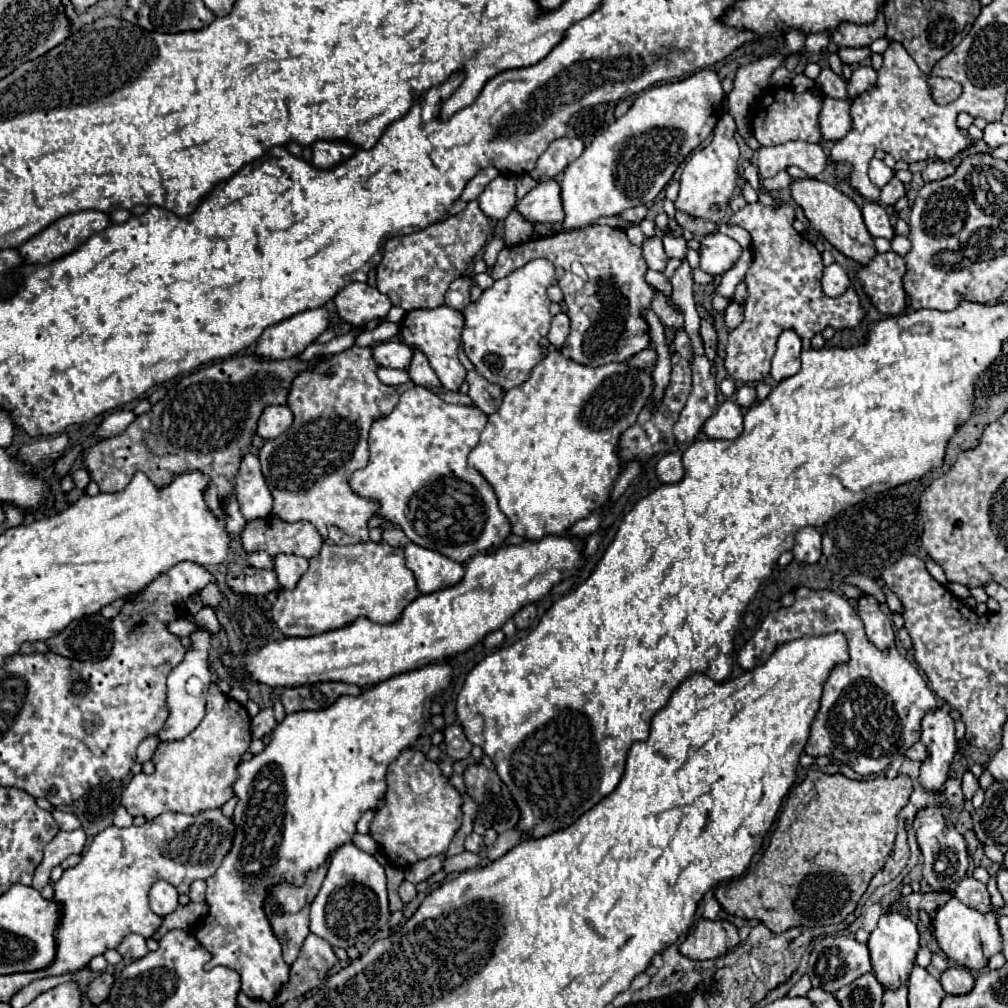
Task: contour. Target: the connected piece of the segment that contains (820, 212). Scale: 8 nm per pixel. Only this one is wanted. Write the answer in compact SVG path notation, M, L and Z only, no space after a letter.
M796 179L790 185L790 191L792 191L794 201L804 209L812 227L818 233L822 233L838 251L842 251L848 259L854 259L860 265L868 265L874 259L874 253L876 253L874 239L864 225L860 207L850 197L846 197L836 187L818 179Z

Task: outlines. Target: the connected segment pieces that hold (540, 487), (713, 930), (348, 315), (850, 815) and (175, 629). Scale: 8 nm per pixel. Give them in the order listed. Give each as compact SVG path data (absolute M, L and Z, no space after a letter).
M550 351L540 363L536 363L530 377L522 385L512 387L510 391L506 391L500 409L488 417L486 429L482 431L482 437L480 437L480 445L472 449L472 453L468 455L468 463L474 469L478 469L484 475L484 479L492 485L492 489L498 497L498 503L500 503L500 511L508 517L514 535L524 537L524 539L542 539L546 535L562 535L576 521L586 519L592 511L600 509L610 499L612 489L614 489L614 481L622 473L622 459L620 459L620 451L618 451L618 441L620 441L622 433L630 425L636 423L642 409L648 405L648 401L652 397L652 391L654 391L654 379L646 369L630 367L628 363L606 363L606 365L600 365L600 367L588 367L588 365L576 363L572 359L566 359L560 351Z
M700 919L680 945L680 953L694 961L706 961L728 953L738 943L738 931L732 923Z
M350 283L346 285L336 297L336 311L338 315L352 325L364 325L374 319L384 319L388 309L392 307L390 299L382 295L378 289L370 287L368 283Z
M810 769L806 777L792 787L782 803L770 845L756 863L756 869L744 877L722 883L714 897L730 915L760 921L772 933L782 933L790 927L820 927L844 921L854 909L870 879L884 865L896 829L896 815L908 803L912 793L910 777L898 775L888 779L878 775L866 781L852 781L844 775L826 775Z
M180 617L176 621L167 624L166 627L171 633L187 639L188 646L185 647L189 647L190 633L192 633L192 631L195 629L195 624L191 620L189 620L187 617Z

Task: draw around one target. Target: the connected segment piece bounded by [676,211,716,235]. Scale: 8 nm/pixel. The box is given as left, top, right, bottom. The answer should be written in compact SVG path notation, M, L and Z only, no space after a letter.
M680 211L676 213L676 221L678 221L678 225L680 225L682 229L688 229L688 231L694 233L694 235L710 235L710 233L716 231L716 225L714 225L714 223L710 223L710 221L706 221L706 219L690 217L690 215L680 213Z

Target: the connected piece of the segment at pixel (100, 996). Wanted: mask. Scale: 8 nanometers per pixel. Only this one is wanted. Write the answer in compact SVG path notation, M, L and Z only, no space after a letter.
M100 973L96 979L90 981L90 985L86 987L86 997L92 1005L100 1005L108 993L110 993L110 987L114 983L114 977L108 975L108 973Z

